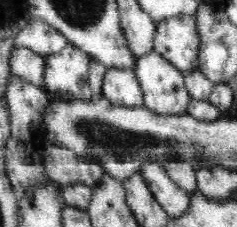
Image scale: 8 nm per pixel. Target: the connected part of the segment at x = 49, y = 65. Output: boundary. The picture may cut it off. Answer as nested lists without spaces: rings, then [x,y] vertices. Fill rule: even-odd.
[[[67,45],[54,56],[46,56],[42,90],[49,100],[94,99],[88,84],[89,62],[92,57],[74,45]]]

